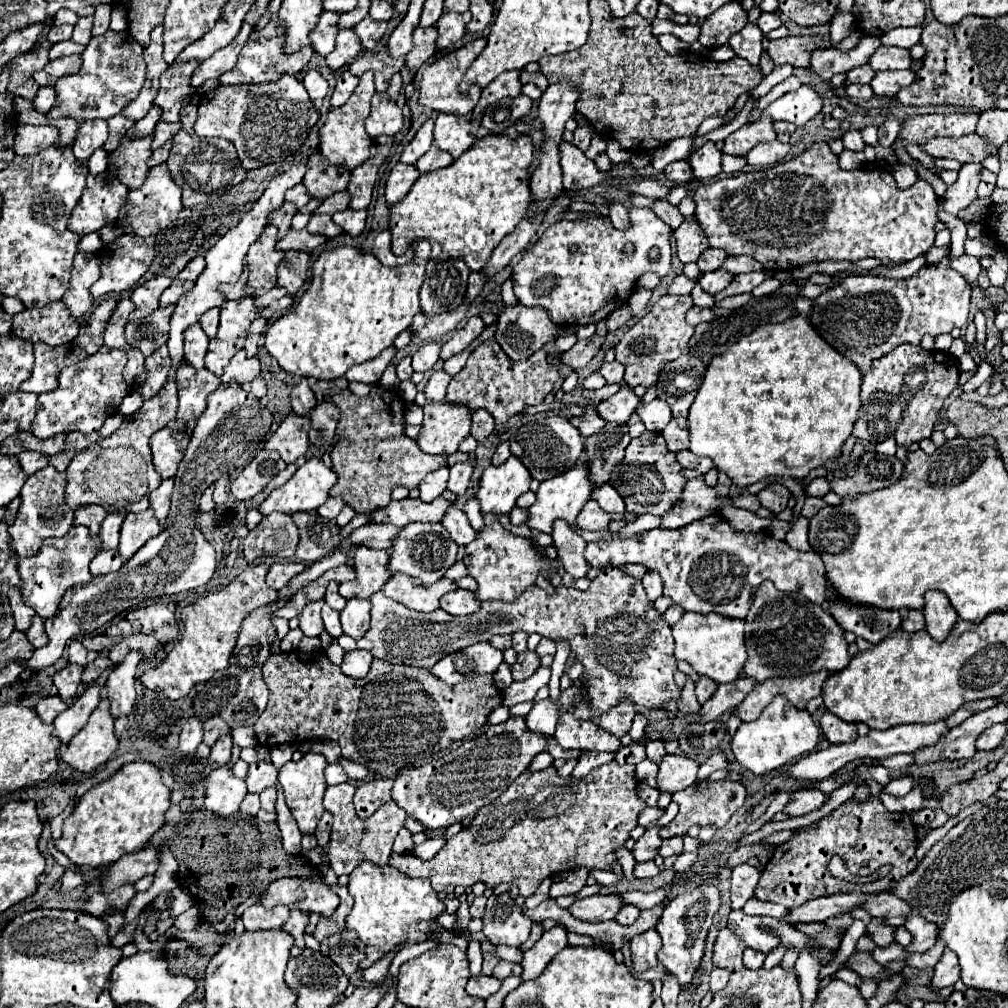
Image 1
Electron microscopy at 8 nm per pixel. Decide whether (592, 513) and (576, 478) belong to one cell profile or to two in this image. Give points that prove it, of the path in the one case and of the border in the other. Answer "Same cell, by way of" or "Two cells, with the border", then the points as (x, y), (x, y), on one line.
Two cells, with the border (591, 497), (590, 501), (583, 507), (583, 510), (579, 513), (577, 519), (578, 526), (581, 529), (590, 532), (602, 532), (608, 530)

